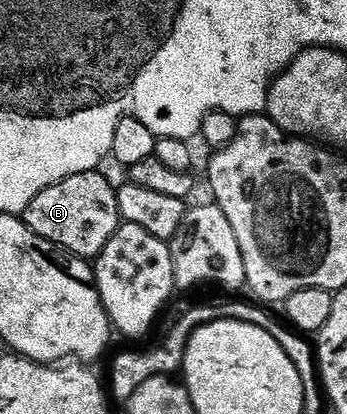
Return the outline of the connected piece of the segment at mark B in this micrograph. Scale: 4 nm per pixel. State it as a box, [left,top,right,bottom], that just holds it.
[28,169,122,260]

